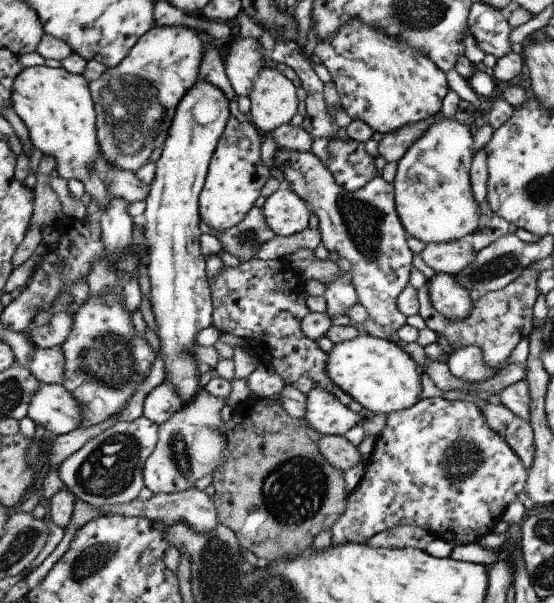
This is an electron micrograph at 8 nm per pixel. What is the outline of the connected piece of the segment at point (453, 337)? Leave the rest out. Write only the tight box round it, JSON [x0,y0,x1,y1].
[416,266,538,368]

